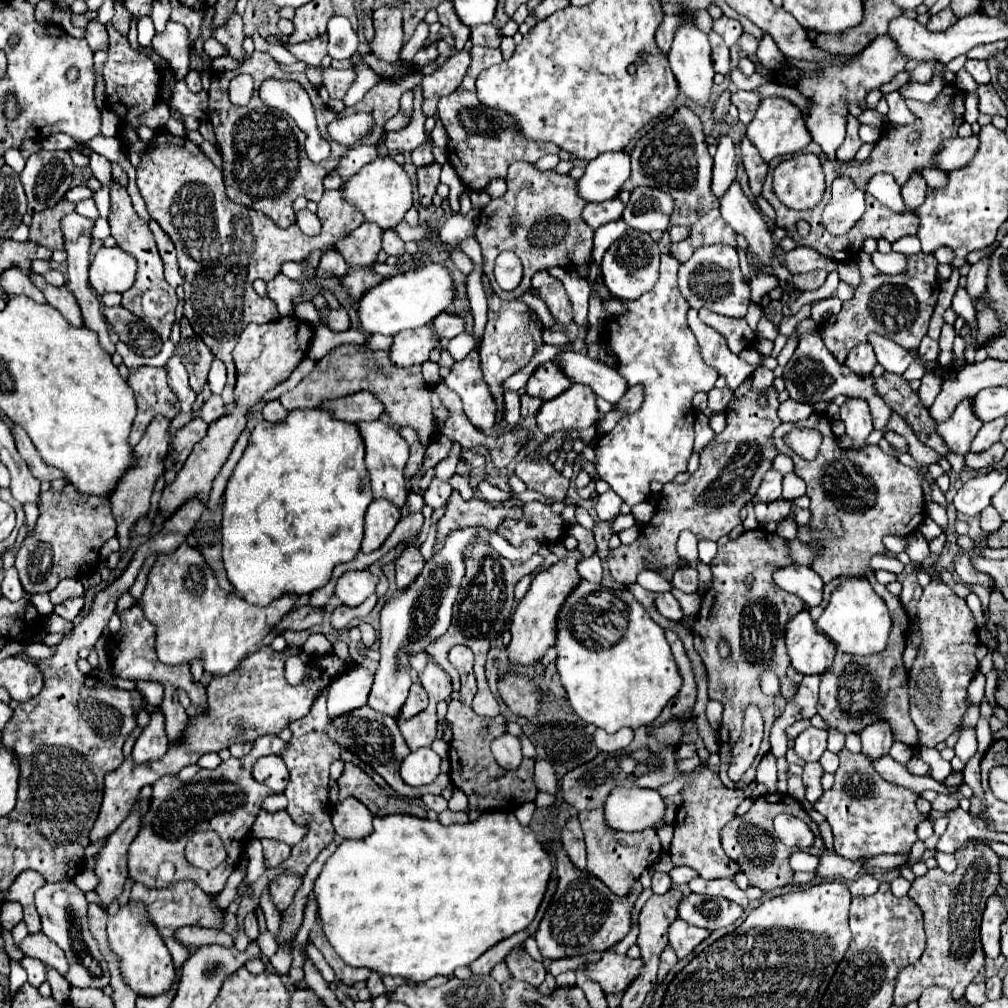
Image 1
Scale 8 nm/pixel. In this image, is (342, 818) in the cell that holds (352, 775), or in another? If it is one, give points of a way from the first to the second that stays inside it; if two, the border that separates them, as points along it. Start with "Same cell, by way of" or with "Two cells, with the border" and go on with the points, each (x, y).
Two cells, with the border (338, 802), (344, 801), (344, 798), (347, 797), (355, 797), (374, 816)

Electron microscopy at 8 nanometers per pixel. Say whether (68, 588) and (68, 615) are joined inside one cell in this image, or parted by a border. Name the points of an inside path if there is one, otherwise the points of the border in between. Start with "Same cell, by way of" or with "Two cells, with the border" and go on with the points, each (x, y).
Two cells, with the border (55, 605), (60, 605), (61, 603), (67, 601), (67, 599), (83, 596)

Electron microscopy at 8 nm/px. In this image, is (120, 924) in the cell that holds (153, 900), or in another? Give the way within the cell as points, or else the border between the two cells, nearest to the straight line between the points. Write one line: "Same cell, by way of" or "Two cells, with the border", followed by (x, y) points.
Two cells, with the border (130, 903), (144, 905), (144, 910), (151, 918), (159, 935), (167, 944), (177, 971)

